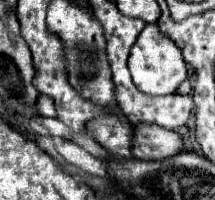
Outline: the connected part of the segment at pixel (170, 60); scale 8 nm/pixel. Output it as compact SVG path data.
M146 24L146 28L140 32L136 44L130 50L128 68L138 90L152 94L152 96L174 94L178 86L188 78L188 68L186 68L180 48L166 34L160 34L156 24Z

